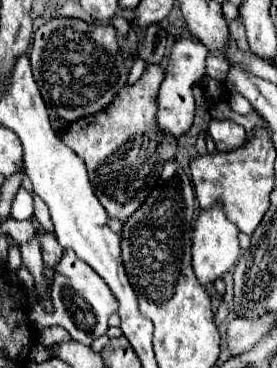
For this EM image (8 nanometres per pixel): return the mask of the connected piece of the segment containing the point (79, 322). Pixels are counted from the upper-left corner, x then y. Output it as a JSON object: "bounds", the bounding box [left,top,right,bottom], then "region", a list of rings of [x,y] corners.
{"bounds":[30,250,118,346],"region":[[[64,250],[60,262],[56,264],[54,284],[52,284],[52,302],[54,312],[52,314],[32,314],[30,320],[38,330],[44,330],[48,326],[62,326],[70,332],[70,336],[86,346],[92,346],[92,342],[106,334],[108,330],[108,318],[118,310],[118,302],[114,300],[114,294],[106,286],[106,282],[78,256],[74,250]]]}

